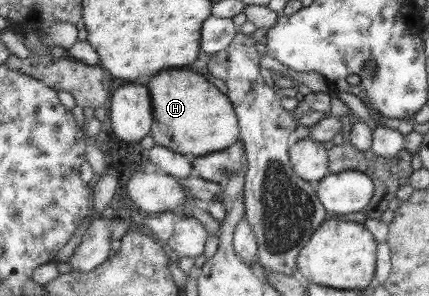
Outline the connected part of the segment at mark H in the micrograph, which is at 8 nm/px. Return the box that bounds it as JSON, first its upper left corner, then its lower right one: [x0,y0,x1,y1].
[146,68,239,158]

